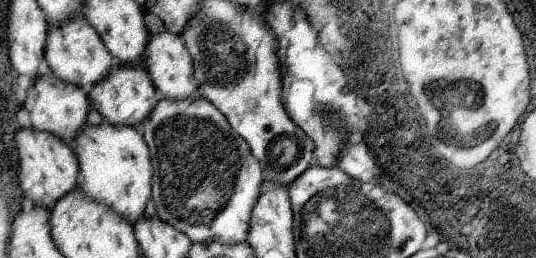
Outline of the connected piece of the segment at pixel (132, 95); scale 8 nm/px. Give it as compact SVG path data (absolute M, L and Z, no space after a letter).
M115 61L115 65L111 67L107 79L103 79L101 83L97 83L87 91L87 97L91 101L91 107L103 117L103 121L111 123L113 127L135 127L135 129L139 129L141 123L145 123L151 117L159 101L159 95L147 71L143 67L119 65L119 61Z

